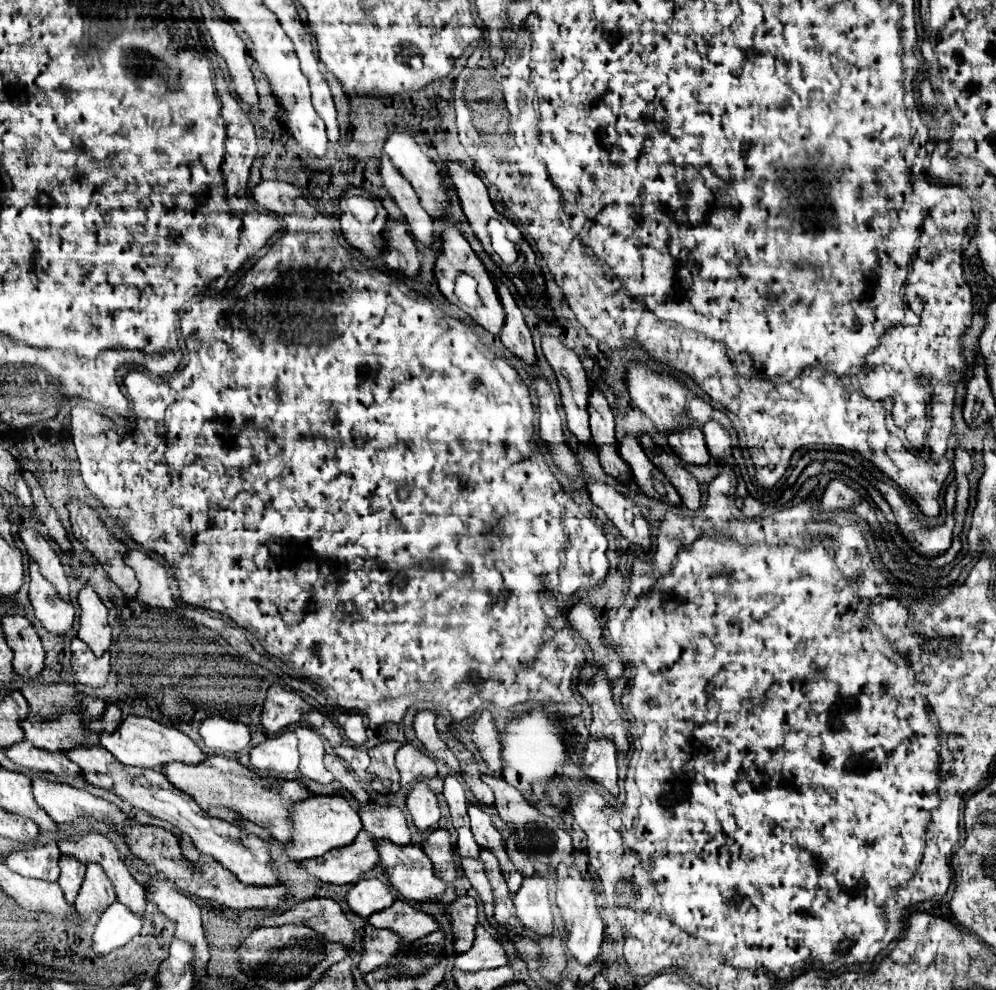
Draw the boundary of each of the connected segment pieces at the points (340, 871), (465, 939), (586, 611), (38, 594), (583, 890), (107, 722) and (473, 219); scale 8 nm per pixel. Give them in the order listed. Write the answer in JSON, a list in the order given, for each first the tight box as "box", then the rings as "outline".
[{"box":[301,830,379,884],"outline":[[[361,830],[353,844],[333,848],[319,858],[301,862],[309,874],[327,884],[353,884],[379,864],[379,852],[369,832]]]},{"box":[447,896,479,952],"outline":[[[471,896],[457,898],[447,906],[447,912],[451,914],[453,922],[453,934],[457,936],[455,940],[455,952],[465,952],[473,946],[475,940],[475,926],[479,924],[479,906],[477,900]]]},{"box":[569,602,601,644],"outline":[[[579,602],[569,612],[569,622],[583,638],[587,638],[591,644],[595,644],[601,638],[601,626],[595,616],[595,608],[587,602]]]},{"box":[29,558,75,634],"outline":[[[29,558],[29,578],[29,600],[35,608],[35,616],[51,634],[65,634],[73,624],[75,608],[57,594],[55,586],[41,574],[33,558]]]},{"box":[557,864,603,966],"outline":[[[567,864],[557,866],[557,906],[561,908],[561,916],[567,928],[567,950],[573,958],[577,958],[585,966],[591,964],[593,960],[599,960],[601,954],[599,948],[603,942],[603,922],[595,898],[597,894],[593,882],[587,876],[583,876],[573,866]]]},{"box":[21,702,123,752],"outline":[[[109,702],[105,706],[105,712],[101,714],[101,718],[97,718],[97,720],[93,720],[91,716],[85,716],[83,708],[71,708],[71,710],[63,708],[57,716],[53,716],[53,720],[41,720],[41,716],[23,718],[21,720],[21,730],[25,732],[25,738],[33,746],[43,748],[47,752],[63,752],[65,748],[73,748],[73,746],[79,746],[79,744],[99,744],[99,732],[103,732],[103,730],[113,732],[119,726],[121,718],[123,718],[123,714],[121,714],[119,706]]]},{"box":[443,160,511,274],"outline":[[[447,160],[443,164],[443,174],[445,178],[451,182],[451,186],[455,188],[459,200],[461,200],[461,208],[469,220],[469,226],[471,230],[475,232],[475,236],[481,240],[483,248],[493,256],[493,260],[505,270],[511,274],[511,268],[503,266],[499,256],[493,252],[491,248],[491,242],[489,242],[489,234],[487,234],[487,222],[491,218],[499,218],[499,220],[505,220],[501,214],[495,212],[491,200],[489,200],[489,194],[487,194],[487,188],[485,184],[481,182],[481,178],[469,170],[463,162],[457,162],[457,160]]]}]

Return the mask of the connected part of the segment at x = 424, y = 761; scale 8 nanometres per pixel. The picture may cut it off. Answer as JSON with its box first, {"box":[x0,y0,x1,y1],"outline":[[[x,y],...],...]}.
{"box":[395,744,437,786],"outline":[[[403,744],[395,754],[395,762],[397,762],[397,770],[401,772],[401,786],[413,784],[423,778],[431,778],[437,772],[435,760],[423,754],[413,744]]]}

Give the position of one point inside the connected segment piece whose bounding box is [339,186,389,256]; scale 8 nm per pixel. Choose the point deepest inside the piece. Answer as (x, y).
(366, 236)

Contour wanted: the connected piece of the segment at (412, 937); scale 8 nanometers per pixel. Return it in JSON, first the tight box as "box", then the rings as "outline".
{"box":[367,900,441,944],"outline":[[[395,900],[393,906],[369,916],[367,922],[375,928],[389,928],[399,932],[405,944],[421,940],[423,936],[441,928],[441,922],[437,922],[435,916],[415,910],[411,904],[403,900]]]}

